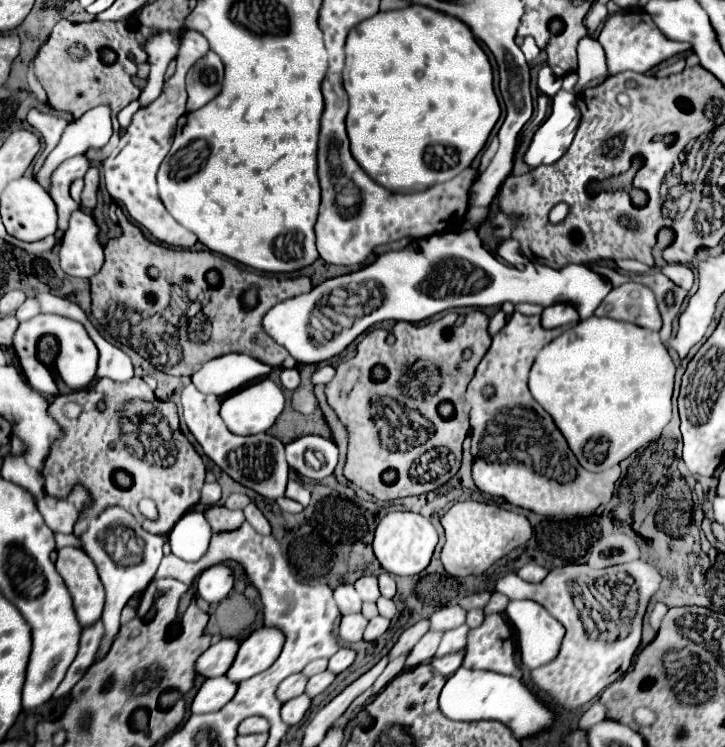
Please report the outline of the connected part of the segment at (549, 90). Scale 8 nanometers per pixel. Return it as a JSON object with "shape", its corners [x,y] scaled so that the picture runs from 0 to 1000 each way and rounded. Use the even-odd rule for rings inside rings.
{"shape":[[[752,86],[743,94],[741,104],[741,115],[745,123],[763,131],[771,120],[774,120],[774,104],[768,104],[760,91]]]}

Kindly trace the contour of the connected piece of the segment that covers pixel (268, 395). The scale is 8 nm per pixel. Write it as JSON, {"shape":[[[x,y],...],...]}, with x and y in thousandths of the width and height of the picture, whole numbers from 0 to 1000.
{"shape":[[[363,506],[308,533],[305,560],[321,581],[357,581],[379,568],[390,544],[388,519],[377,509]]]}

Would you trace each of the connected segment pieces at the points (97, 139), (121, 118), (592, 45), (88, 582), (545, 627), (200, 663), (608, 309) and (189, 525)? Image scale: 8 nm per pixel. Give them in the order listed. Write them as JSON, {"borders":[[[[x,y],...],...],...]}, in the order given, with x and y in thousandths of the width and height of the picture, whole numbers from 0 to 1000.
{"borders":[[[[134,142],[117,150],[109,161],[98,163],[76,201],[62,212],[57,228],[48,233],[48,241],[68,257],[70,233],[90,212],[103,206],[117,206],[123,198],[142,198],[156,179],[153,149],[148,142]]],[[[185,134],[167,147],[161,155],[166,170],[174,173],[181,165],[182,157],[186,150],[193,145],[190,134]]],[[[807,48],[799,56],[799,112],[796,120],[804,123],[810,118],[818,118],[823,112],[829,112],[840,96],[837,96],[837,86],[834,86],[834,70],[829,64],[829,59],[823,54],[818,54],[815,48]]],[[[84,734],[76,758],[92,782],[112,838],[123,841],[137,833],[145,809],[145,790],[128,750],[123,750],[109,734]]],[[[705,803],[697,822],[705,830],[705,835],[713,841],[716,867],[719,867],[719,886],[730,897],[738,897],[738,894],[754,889],[757,884],[763,884],[768,878],[774,857],[779,851],[779,841],[746,809],[741,809],[735,803]]],[[[308,854],[299,862],[288,865],[272,884],[269,889],[269,900],[283,905],[283,908],[297,908],[305,905],[316,897],[316,892],[324,884],[330,859],[321,854]]],[[[865,378],[846,386],[823,410],[821,423],[843,423],[846,428],[868,431],[895,442],[912,439],[912,423],[906,418],[901,391],[879,378]]],[[[262,684],[239,705],[233,715],[236,739],[258,752],[274,750],[291,723],[291,704],[280,685]]]]}

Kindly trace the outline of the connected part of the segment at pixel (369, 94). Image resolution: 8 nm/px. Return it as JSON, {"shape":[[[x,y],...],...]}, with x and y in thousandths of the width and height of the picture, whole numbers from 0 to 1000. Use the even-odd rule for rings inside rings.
{"shape":[[[586,8],[523,16],[481,43],[476,72],[473,115],[481,126],[481,153],[476,161],[479,182],[487,212],[509,238],[534,254],[564,260],[617,244],[650,222],[686,166],[691,145],[680,120],[674,78],[636,27]],[[600,195],[603,225],[589,225],[594,222]]]}

